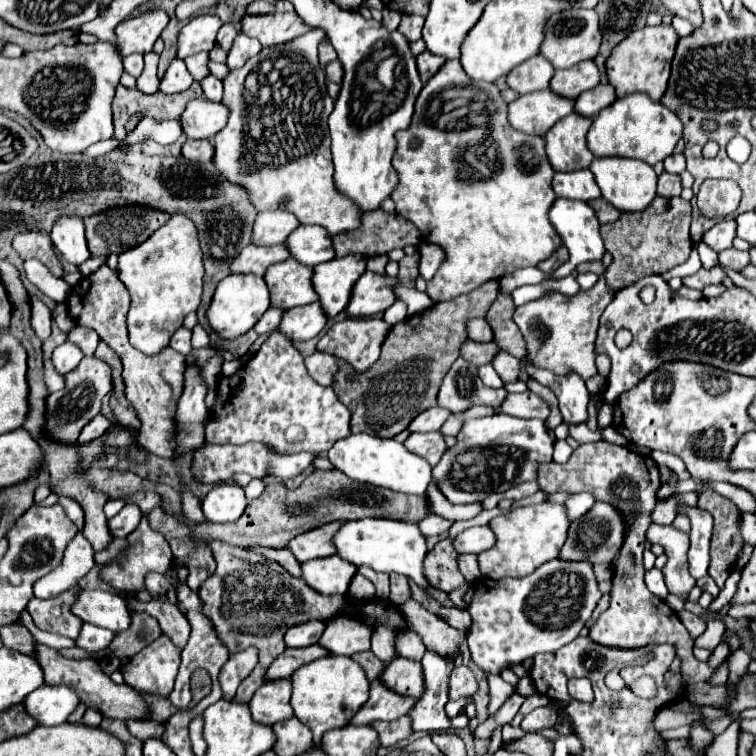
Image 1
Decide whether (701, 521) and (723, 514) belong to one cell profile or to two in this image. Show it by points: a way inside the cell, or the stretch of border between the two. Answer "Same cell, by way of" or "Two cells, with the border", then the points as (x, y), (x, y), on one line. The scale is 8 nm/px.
Two cells, with the border (697, 506), (714, 517), (708, 575)

